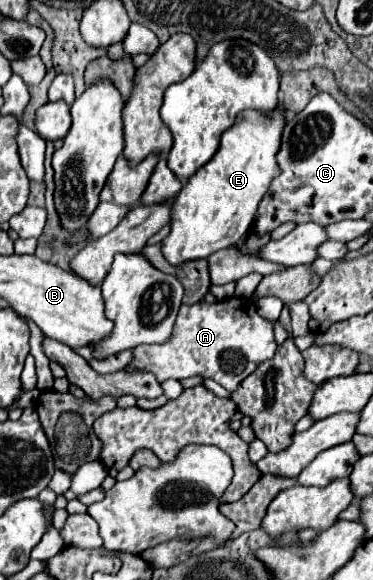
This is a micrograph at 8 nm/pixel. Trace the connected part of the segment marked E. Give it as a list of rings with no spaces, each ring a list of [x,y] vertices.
[[[276,108],[268,116],[244,112],[238,124],[224,132],[218,152],[186,182],[172,202],[170,234],[160,242],[162,254],[172,266],[208,258],[222,248],[234,246],[248,232],[270,180],[278,176],[274,154],[278,152],[282,126],[284,118]]]

